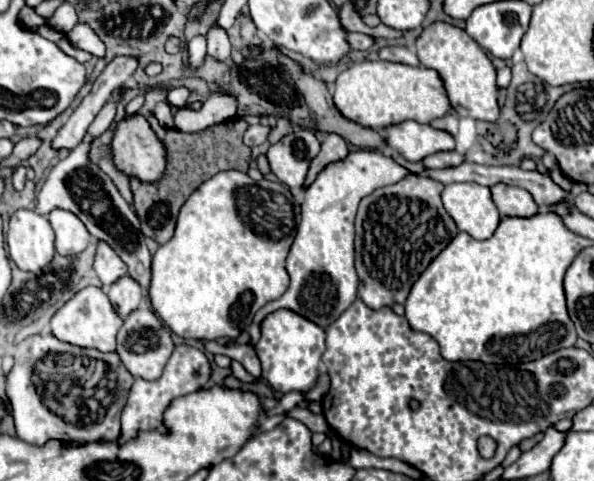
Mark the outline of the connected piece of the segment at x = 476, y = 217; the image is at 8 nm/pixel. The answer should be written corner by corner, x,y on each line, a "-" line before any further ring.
453,182
443,188
441,200
457,228
475,240
485,240
495,232
499,212
491,200
489,188
471,182

